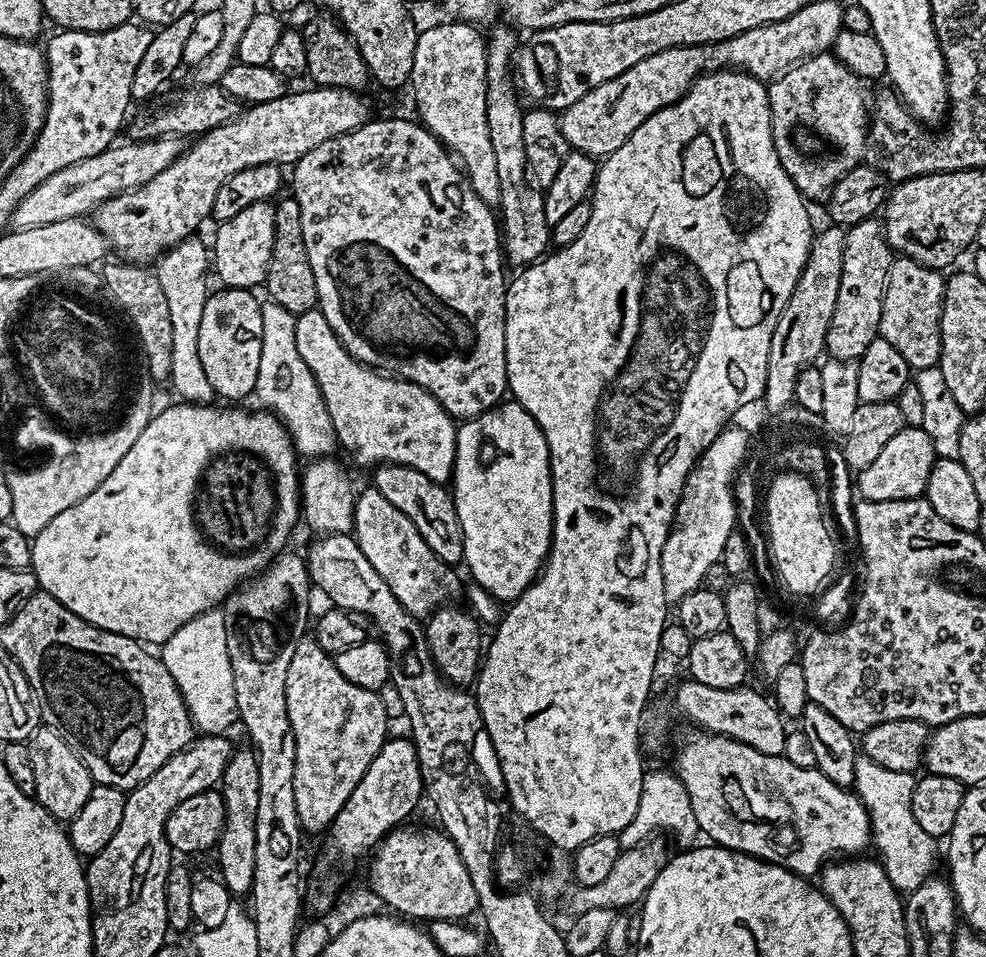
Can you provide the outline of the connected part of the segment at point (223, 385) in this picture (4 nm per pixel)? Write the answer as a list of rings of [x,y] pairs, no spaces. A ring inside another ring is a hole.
[[[224,288],[219,291],[209,295],[206,310],[202,310],[202,326],[198,329],[198,358],[202,358],[206,378],[210,378],[210,386],[214,386],[216,396],[225,396],[228,402],[240,402],[243,396],[251,397],[256,390],[258,358],[262,358],[262,300],[256,297],[255,291],[246,288]]]

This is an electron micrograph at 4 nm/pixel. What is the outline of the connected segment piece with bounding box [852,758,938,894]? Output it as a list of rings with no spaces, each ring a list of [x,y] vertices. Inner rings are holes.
[[[863,758],[857,759],[854,766],[852,788],[868,812],[872,827],[871,847],[876,847],[875,855],[880,865],[901,894],[918,890],[918,886],[922,886],[922,882],[926,882],[926,878],[937,871],[937,837],[926,834],[926,830],[922,830],[914,819],[912,799],[916,781],[913,773],[886,770],[886,766],[878,766],[878,762]]]

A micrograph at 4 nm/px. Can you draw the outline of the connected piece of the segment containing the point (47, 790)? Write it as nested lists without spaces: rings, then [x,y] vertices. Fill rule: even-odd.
[[[41,726],[26,741],[30,750],[30,762],[34,766],[34,799],[46,809],[51,816],[61,822],[70,822],[82,810],[86,798],[90,798],[90,790],[94,783],[91,774],[82,766],[78,754],[62,742],[62,734],[52,728]]]

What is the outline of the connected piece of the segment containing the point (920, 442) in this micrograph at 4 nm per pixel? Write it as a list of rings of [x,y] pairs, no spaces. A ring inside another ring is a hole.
[[[904,427],[890,438],[890,443],[878,453],[878,458],[870,466],[859,469],[856,488],[859,499],[886,502],[887,500],[914,500],[923,497],[928,491],[932,467],[938,457],[934,442],[922,427]]]

